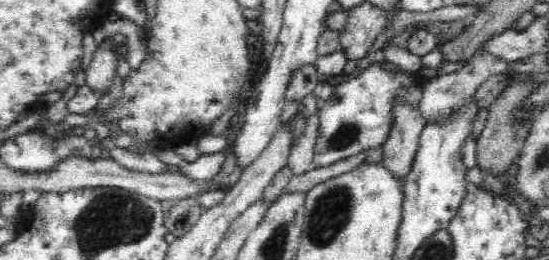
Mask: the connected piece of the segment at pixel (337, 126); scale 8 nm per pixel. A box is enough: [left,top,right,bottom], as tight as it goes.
[311,61,424,168]

